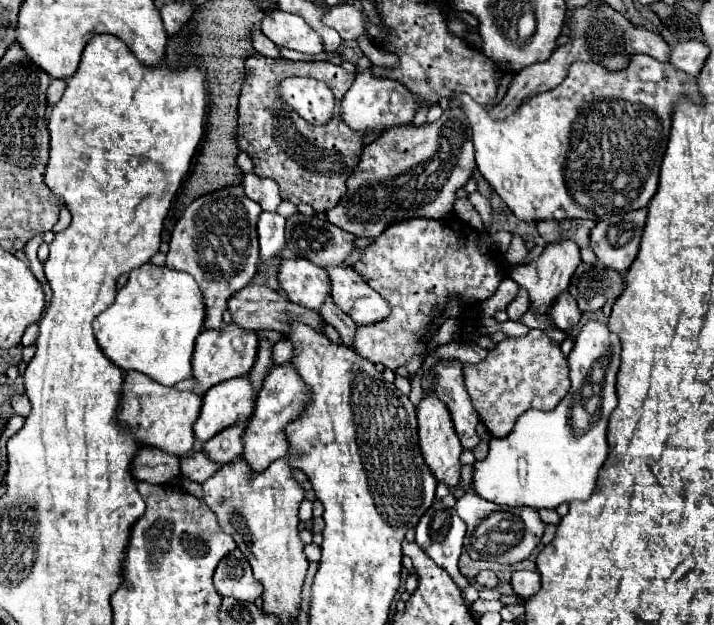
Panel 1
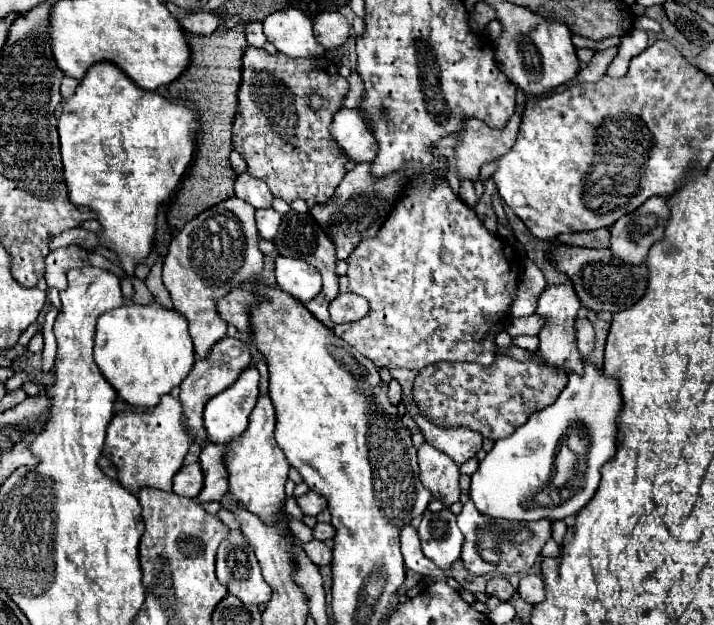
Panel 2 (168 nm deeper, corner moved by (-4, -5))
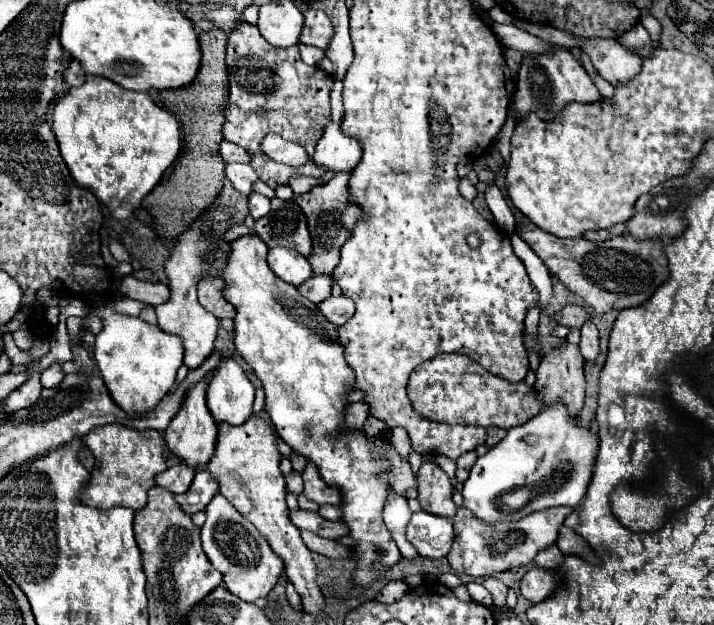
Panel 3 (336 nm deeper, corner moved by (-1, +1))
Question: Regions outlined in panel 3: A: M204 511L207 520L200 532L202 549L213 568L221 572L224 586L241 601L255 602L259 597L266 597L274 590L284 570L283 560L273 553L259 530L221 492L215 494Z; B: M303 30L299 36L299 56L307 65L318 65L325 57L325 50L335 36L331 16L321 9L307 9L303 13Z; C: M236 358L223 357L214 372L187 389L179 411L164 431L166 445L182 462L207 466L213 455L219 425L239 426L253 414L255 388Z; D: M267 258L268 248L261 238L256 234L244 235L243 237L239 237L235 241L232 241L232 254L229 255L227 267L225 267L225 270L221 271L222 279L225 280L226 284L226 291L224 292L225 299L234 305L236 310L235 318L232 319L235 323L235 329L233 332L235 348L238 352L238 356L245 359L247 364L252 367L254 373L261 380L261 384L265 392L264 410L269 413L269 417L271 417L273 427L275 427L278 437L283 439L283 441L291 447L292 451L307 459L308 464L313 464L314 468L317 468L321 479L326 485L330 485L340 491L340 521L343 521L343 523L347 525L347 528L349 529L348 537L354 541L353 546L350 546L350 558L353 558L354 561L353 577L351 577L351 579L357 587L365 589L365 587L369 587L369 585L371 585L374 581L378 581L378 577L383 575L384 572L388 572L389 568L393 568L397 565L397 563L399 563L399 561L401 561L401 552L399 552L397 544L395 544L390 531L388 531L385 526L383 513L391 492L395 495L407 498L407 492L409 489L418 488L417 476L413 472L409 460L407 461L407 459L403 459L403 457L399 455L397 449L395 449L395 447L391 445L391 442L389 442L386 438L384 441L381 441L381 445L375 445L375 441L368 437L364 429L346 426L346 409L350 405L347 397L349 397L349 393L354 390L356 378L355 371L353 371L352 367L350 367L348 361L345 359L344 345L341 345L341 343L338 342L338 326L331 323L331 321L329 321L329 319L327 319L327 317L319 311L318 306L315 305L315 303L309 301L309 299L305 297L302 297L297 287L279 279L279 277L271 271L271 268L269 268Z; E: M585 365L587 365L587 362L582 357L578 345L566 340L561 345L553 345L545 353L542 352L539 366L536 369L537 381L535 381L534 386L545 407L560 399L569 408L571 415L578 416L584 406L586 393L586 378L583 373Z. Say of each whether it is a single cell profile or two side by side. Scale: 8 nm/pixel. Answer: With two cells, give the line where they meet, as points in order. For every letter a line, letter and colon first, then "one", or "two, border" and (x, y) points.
A: one
B: two, border (300, 42), (319, 46), (324, 50)
C: two, border (214, 372), (206, 386), (205, 403), (212, 419), (218, 425)
D: one
E: one

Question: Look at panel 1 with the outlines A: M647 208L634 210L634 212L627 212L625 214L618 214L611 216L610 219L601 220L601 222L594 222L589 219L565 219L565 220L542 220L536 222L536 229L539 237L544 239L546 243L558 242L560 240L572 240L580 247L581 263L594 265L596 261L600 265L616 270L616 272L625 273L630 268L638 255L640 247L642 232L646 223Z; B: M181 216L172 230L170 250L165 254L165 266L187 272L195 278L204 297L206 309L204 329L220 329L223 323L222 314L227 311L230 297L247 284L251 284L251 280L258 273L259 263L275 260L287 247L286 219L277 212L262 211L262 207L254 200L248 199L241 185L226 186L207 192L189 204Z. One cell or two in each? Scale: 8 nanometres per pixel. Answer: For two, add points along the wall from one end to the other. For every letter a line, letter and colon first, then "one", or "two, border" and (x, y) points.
A: two, border (596, 222), (589, 233), (589, 245), (591, 252), (597, 260)
B: two, border (263, 211), (258, 216), (256, 223), (258, 256), (261, 262)

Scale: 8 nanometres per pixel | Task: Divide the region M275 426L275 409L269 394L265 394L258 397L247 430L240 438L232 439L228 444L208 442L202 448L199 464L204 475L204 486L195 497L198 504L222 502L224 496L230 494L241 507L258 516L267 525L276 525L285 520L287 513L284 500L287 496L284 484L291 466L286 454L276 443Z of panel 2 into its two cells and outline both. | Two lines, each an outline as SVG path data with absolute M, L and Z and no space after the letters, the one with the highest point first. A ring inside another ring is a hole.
M269 394L259 396L249 417L247 430L240 438L227 444L226 466L228 471L228 494L267 525L276 525L285 520L284 509L286 480L290 463L284 451L276 443L274 430L276 413Z
M208 442L199 455L199 464L204 475L204 486L195 497L198 504L209 501L222 502L228 494L228 471L226 466L227 444Z

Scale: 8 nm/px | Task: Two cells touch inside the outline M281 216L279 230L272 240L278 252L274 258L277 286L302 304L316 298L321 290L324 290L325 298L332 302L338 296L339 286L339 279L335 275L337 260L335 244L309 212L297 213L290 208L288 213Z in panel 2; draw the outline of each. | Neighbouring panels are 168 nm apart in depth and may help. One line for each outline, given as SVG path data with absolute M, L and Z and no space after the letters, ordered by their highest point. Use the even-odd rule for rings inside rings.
M290 208L288 213L281 216L282 222L280 223L279 230L272 240L278 254L283 257L304 260L305 263L316 267L316 270L318 270L323 280L325 298L329 299L329 302L332 302L333 299L338 296L339 286L339 279L337 275L335 275L337 260L335 244L332 243L331 238L327 237L326 232L322 231L320 225L316 223L316 220L309 212L297 213Z
M277 255L274 258L275 279L280 289L307 304L323 290L323 280L316 267L304 260Z

